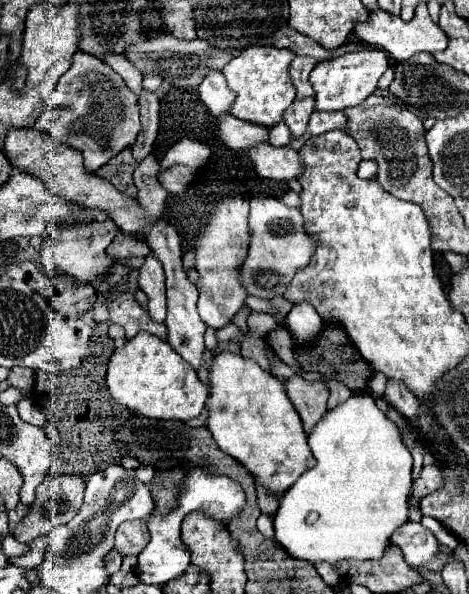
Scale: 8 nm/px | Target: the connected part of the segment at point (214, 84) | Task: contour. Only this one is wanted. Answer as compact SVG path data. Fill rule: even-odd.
M212 70L212 74L206 74L200 88L198 88L200 100L208 106L208 110L218 116L230 110L230 104L234 100L234 92L228 90L224 74L220 70Z

